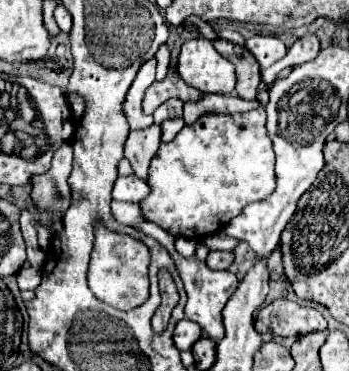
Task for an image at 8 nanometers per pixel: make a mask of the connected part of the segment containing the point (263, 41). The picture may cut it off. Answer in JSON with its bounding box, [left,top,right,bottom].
[245,34,287,68]

